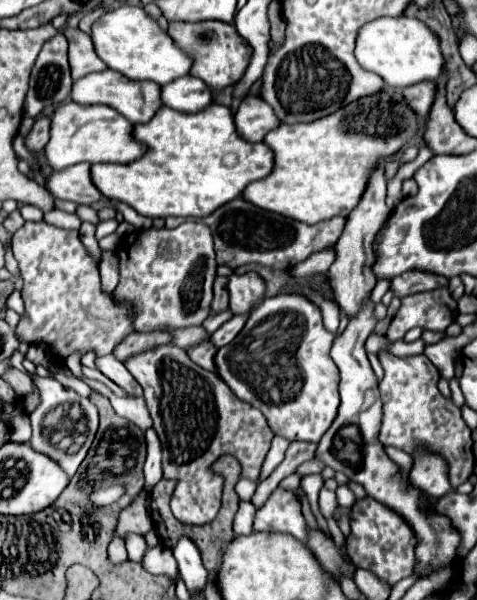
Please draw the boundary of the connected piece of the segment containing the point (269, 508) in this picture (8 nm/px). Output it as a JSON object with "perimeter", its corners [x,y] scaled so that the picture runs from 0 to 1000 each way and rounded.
{"perimeter":[[[579,813],[558,840],[537,853],[532,883],[604,887],[633,903],[642,903],[646,897],[646,880],[629,853],[629,837],[621,837],[621,827],[595,813]]]}

